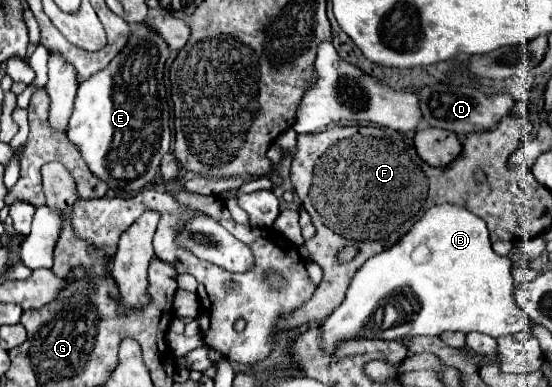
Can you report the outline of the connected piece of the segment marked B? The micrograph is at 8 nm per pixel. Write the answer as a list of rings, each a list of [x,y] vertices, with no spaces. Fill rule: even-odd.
[[[443,204],[425,212],[419,224],[383,254],[367,260],[353,276],[343,304],[321,322],[321,348],[333,354],[337,344],[347,338],[381,338],[399,340],[401,336],[439,336],[447,330],[483,332],[493,338],[531,330],[535,322],[517,306],[513,298],[511,260],[499,256],[491,248],[491,238],[485,222],[459,204]]]

